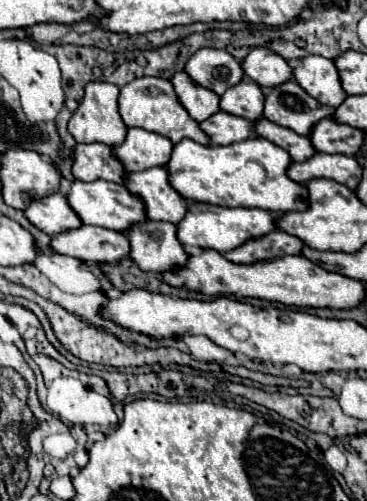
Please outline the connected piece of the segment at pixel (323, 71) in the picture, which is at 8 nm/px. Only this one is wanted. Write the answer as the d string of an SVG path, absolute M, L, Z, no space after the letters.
M306 56L292 70L292 78L318 102L338 106L346 92L342 90L338 70L332 60L322 56Z

